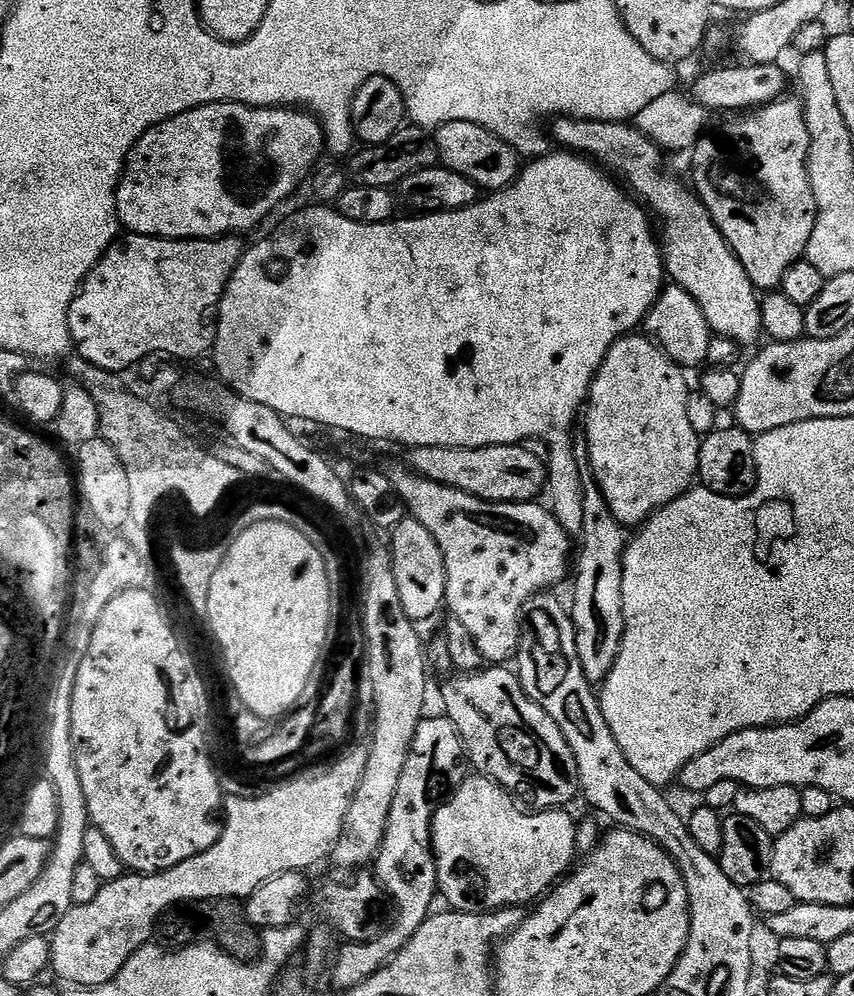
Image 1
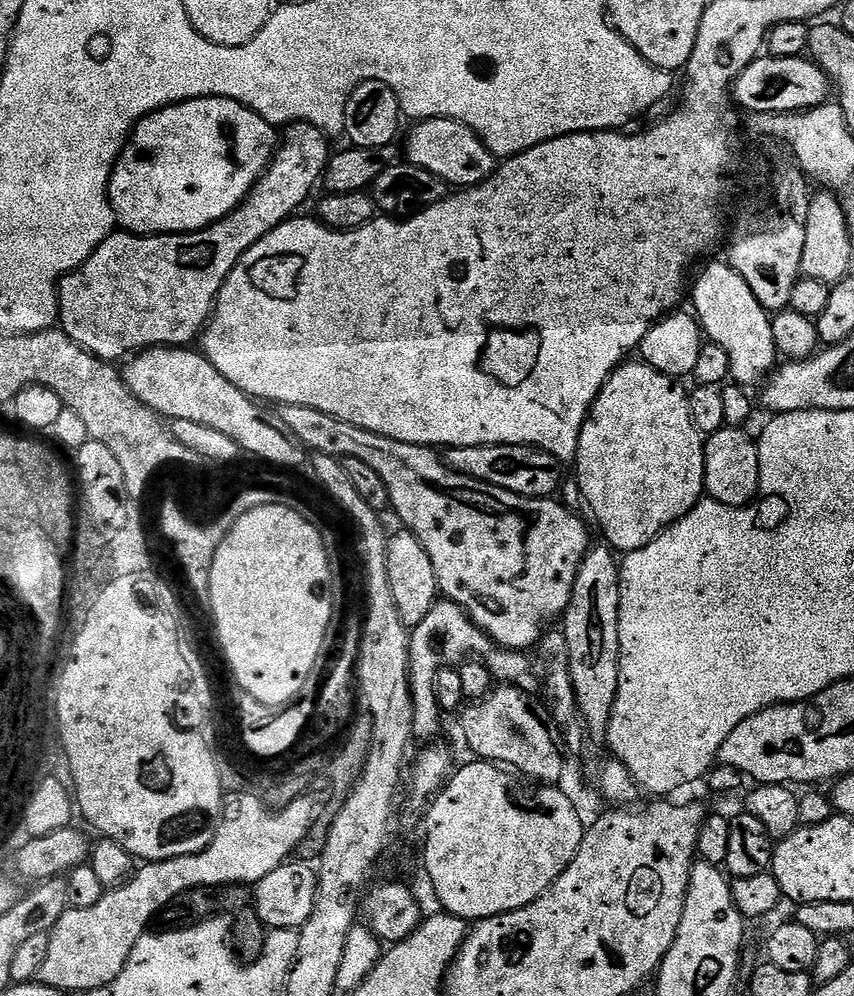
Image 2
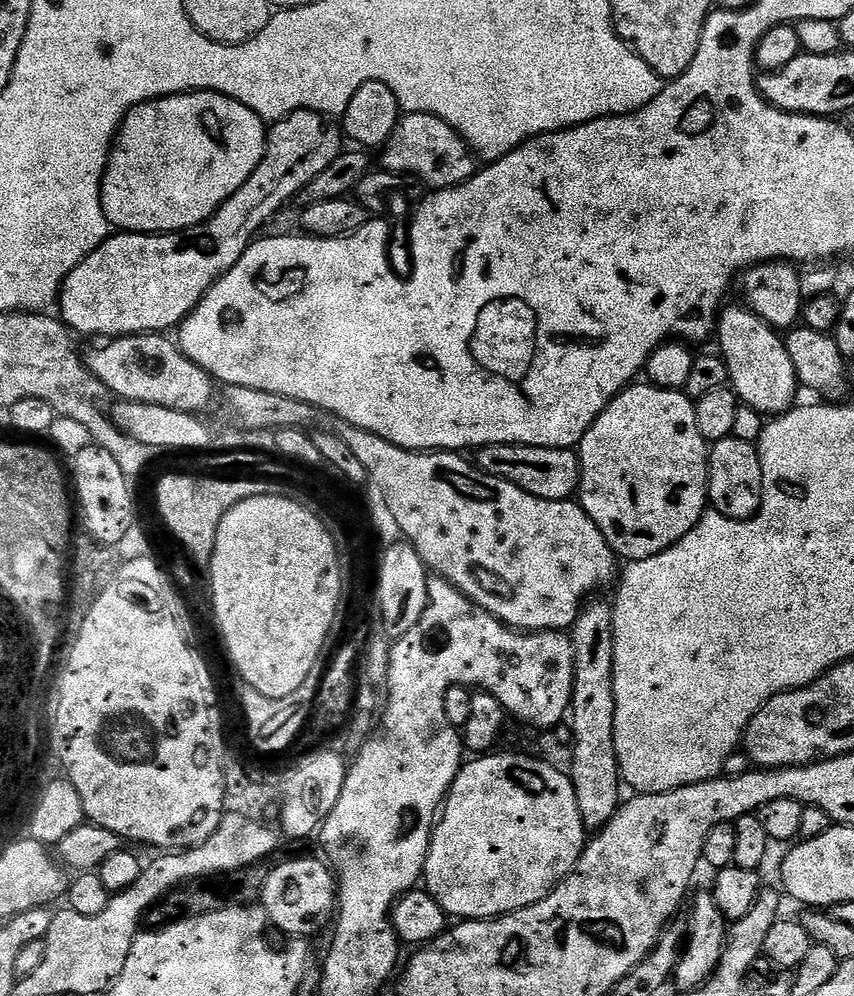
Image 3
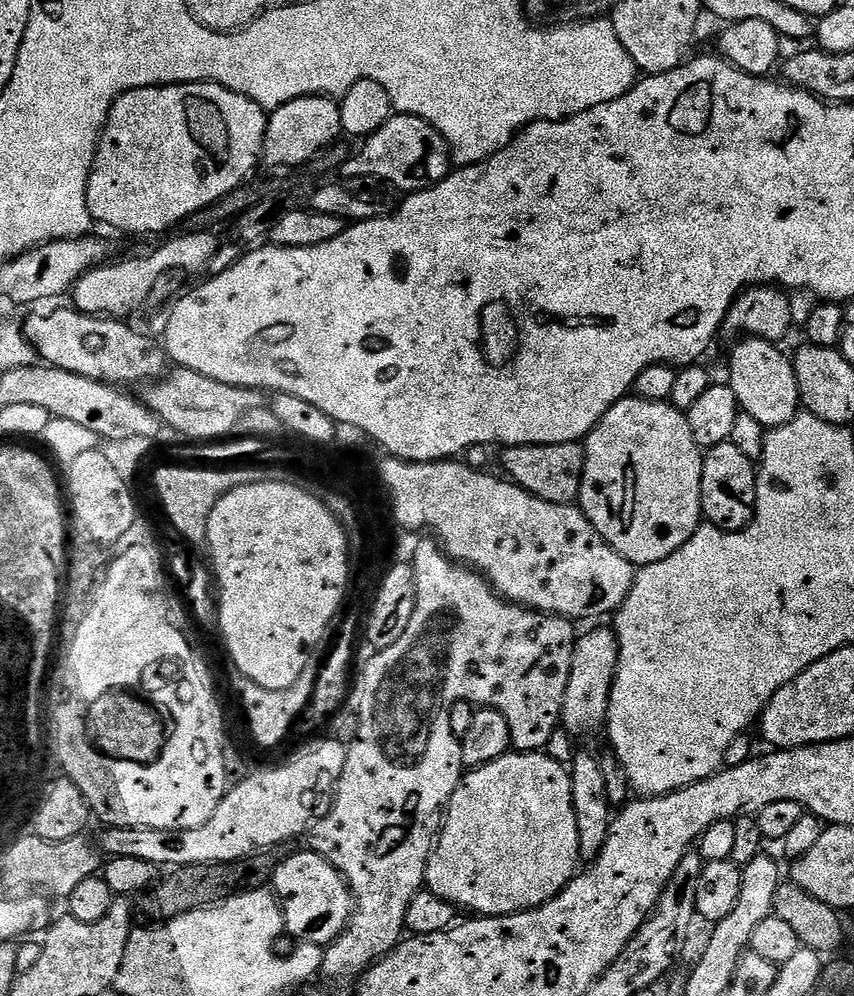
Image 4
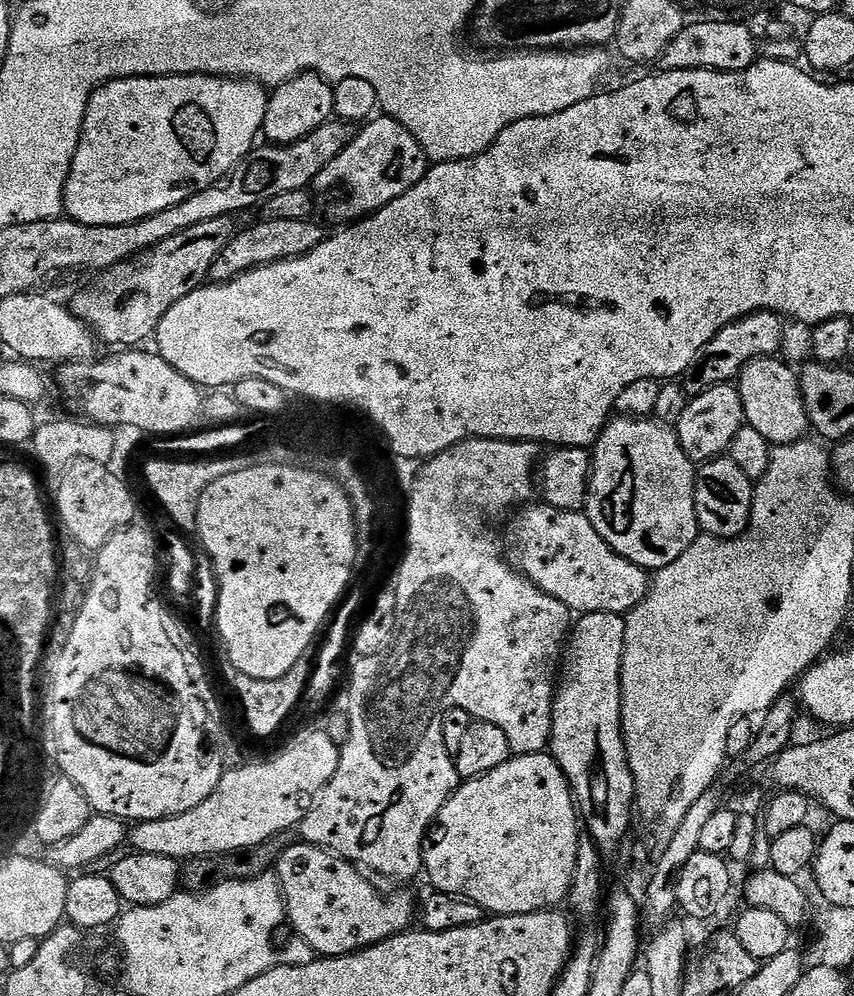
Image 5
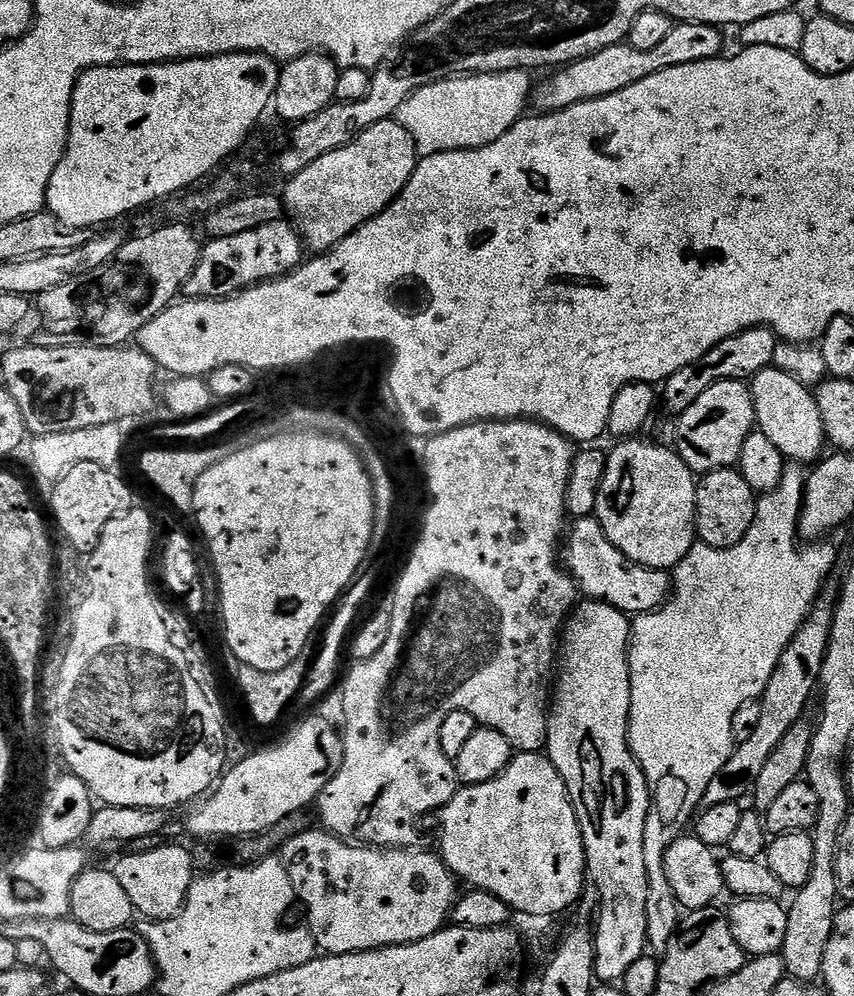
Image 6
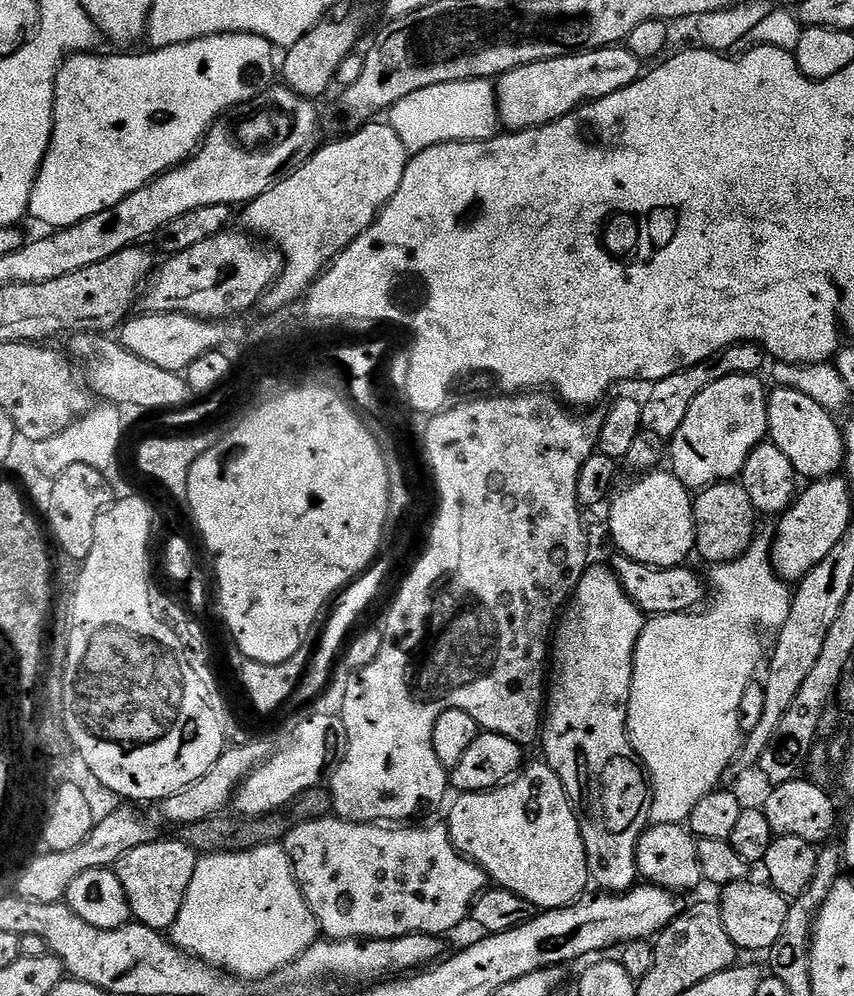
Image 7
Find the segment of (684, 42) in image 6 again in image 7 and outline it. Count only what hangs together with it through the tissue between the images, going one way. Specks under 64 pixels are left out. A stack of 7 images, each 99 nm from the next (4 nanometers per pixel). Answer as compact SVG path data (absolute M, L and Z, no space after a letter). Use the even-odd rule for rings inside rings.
M627 46L599 48L593 52L576 52L572 56L563 56L553 60L534 62L526 66L518 66L504 73L495 81L496 105L500 111L500 124L512 132L522 132L526 128L540 128L543 124L555 124L557 120L583 108L594 100L601 100L610 94L618 94L626 90L642 75L642 62Z

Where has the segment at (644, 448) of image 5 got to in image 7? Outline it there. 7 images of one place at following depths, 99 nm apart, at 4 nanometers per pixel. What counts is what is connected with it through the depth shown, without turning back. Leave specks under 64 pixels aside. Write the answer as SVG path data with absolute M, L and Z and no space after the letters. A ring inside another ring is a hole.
M653 470L633 480L636 481L620 493L617 491L607 505L613 542L623 555L639 564L651 568L681 567L687 561L684 559L696 552L693 493L670 470Z

